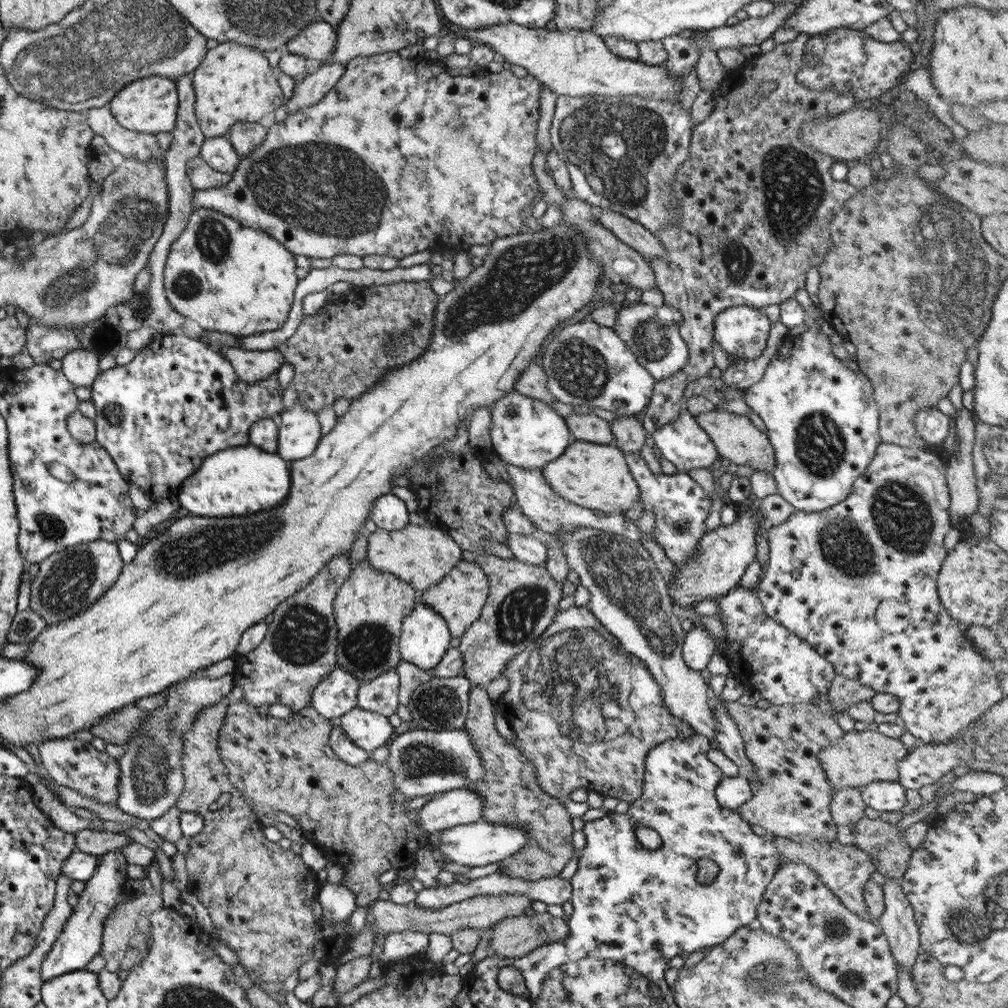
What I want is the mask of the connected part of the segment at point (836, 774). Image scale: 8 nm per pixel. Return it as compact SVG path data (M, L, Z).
M868 726L863 731L849 731L837 738L833 744L822 748L817 761L825 771L831 785L831 794L845 787L861 788L877 781L895 782L898 778L897 764L907 753L898 738L890 738Z

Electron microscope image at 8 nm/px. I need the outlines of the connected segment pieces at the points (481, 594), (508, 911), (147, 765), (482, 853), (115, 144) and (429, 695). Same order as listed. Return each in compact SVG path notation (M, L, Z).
M459 561L437 584L426 588L419 593L421 602L433 607L447 625L447 630L452 637L460 637L469 625L479 618L488 595L488 580L485 573L475 562Z
M501 894L499 895L478 895L460 902L430 910L413 904L401 905L394 904L384 895L375 900L375 904L369 908L369 914L373 915L373 925L377 926L376 932L379 936L387 936L393 932L421 932L423 934L444 934L449 936L453 930L463 930L463 928L473 928L482 934L486 930L491 930L492 926L505 918L519 917L532 903L529 896L521 894Z
M199 668L191 677L187 678L187 682L173 684L163 695L163 703L157 706L157 698L155 698L155 707L149 711L149 716L141 720L141 728L133 734L133 738L129 738L122 745L124 753L117 760L119 763L119 784L117 791L119 796L115 805L125 814L135 816L138 819L152 821L163 815L171 805L175 805L177 797L183 792L183 770L181 770L181 751L183 751L183 733L191 729L191 723L195 721L195 713L207 705L217 703L223 696L228 696L234 684L232 676L227 674L215 680L205 678L204 672L206 668Z
M483 820L471 824L455 825L446 828L439 835L436 855L445 856L459 866L485 866L493 864L517 852L521 845L527 841L527 830L515 824L491 824Z
M108 105L90 108L84 113L94 134L100 136L109 148L119 152L123 157L135 157L139 161L157 157L159 161L164 161L164 154L157 146L155 136L123 128L113 118Z
M431 676L428 682L423 682L410 694L406 707L410 712L411 720L425 730L463 729L468 710L469 688L471 688L471 685L464 676L452 678Z

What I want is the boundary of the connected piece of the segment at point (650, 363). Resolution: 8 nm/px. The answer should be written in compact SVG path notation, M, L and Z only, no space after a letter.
M635 301L626 307L618 306L612 330L633 352L635 360L651 374L654 382L657 382L677 374L687 364L689 349L683 337L679 335L681 324L683 324L683 318L677 308L669 307L665 303L661 306L653 306Z

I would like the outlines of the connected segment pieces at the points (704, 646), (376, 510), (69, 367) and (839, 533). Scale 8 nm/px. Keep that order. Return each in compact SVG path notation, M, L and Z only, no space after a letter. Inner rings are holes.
M691 627L682 637L681 660L693 670L705 673L705 666L714 648L711 636L703 627Z
M392 493L377 497L369 509L369 518L377 529L400 530L408 523L407 508L399 498Z
M75 347L71 352L67 352L60 362L61 374L74 387L85 386L85 388L89 388L100 372L97 356L93 352L89 352L89 350L78 347Z
M880 443L875 450L875 456L865 471L857 476L849 494L839 504L833 504L821 512L795 511L783 524L766 526L764 531L769 549L769 559L764 566L758 583L756 594L761 600L763 612L777 624L795 636L801 637L814 648L819 656L833 665L836 675L843 675L851 680L857 680L862 686L871 688L875 694L891 693L899 701L896 720L909 731L918 743L939 744L955 737L961 730L977 722L983 712L987 712L993 704L1001 700L999 677L993 671L992 663L973 650L973 646L964 631L959 630L956 622L949 617L949 613L937 598L936 578L941 563L947 551L943 548L943 538L953 527L949 521L949 488L945 477L946 462L942 457L922 450L920 446L901 446L897 444Z

